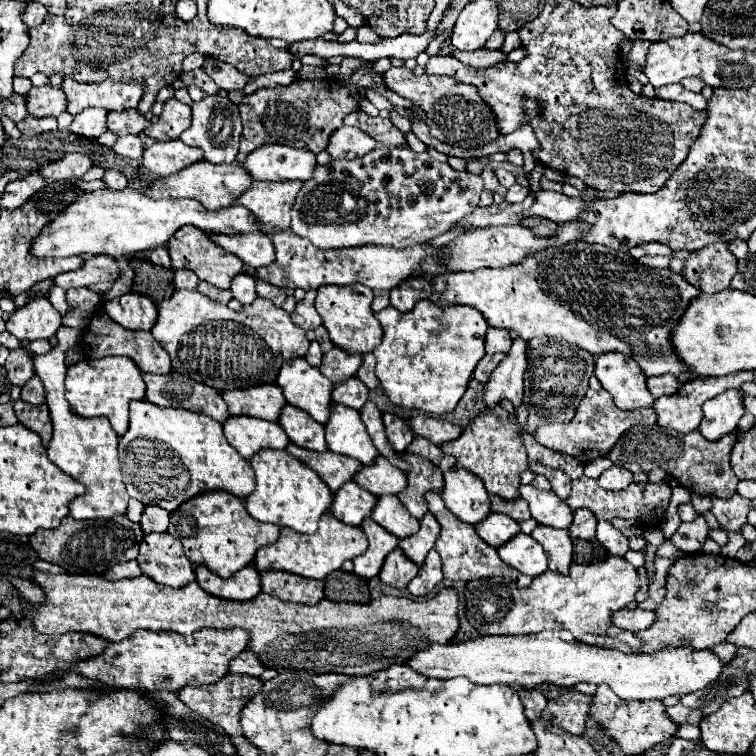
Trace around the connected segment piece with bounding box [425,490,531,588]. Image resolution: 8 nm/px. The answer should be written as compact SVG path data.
M427 492L427 504L429 504L429 512L437 518L437 522L441 524L441 534L435 542L435 550L441 554L441 562L443 562L443 576L449 578L449 580L477 580L477 578L493 578L493 576L503 576L503 578L513 578L517 586L527 586L531 584L531 578L517 572L515 568L507 566L497 550L493 546L489 546L485 540L481 540L475 532L475 528L467 522L461 522L447 506L445 502L441 500L439 492Z

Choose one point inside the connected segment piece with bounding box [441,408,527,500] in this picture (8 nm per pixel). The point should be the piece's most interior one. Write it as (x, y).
(490, 447)

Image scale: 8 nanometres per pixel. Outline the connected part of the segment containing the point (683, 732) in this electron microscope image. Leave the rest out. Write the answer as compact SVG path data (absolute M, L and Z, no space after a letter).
M683 724L683 726L679 726L677 736L685 738L685 740L697 740L697 738L701 736L701 730L699 730L699 726L693 726L693 724Z

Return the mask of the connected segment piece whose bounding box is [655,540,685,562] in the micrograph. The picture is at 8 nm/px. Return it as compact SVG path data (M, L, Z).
M663 540L663 544L657 548L655 556L663 556L663 558L667 558L667 560L675 562L675 560L683 558L683 556L685 556L685 552L683 552L681 548L677 548L671 540Z

